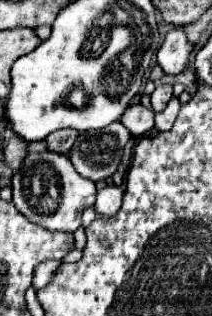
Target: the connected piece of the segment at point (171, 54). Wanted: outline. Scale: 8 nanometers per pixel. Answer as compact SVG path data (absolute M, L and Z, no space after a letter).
M174 27L166 35L162 47L158 49L158 63L164 69L164 73L178 75L188 65L188 59L192 55L192 51L194 51L194 45L188 41L184 29Z

